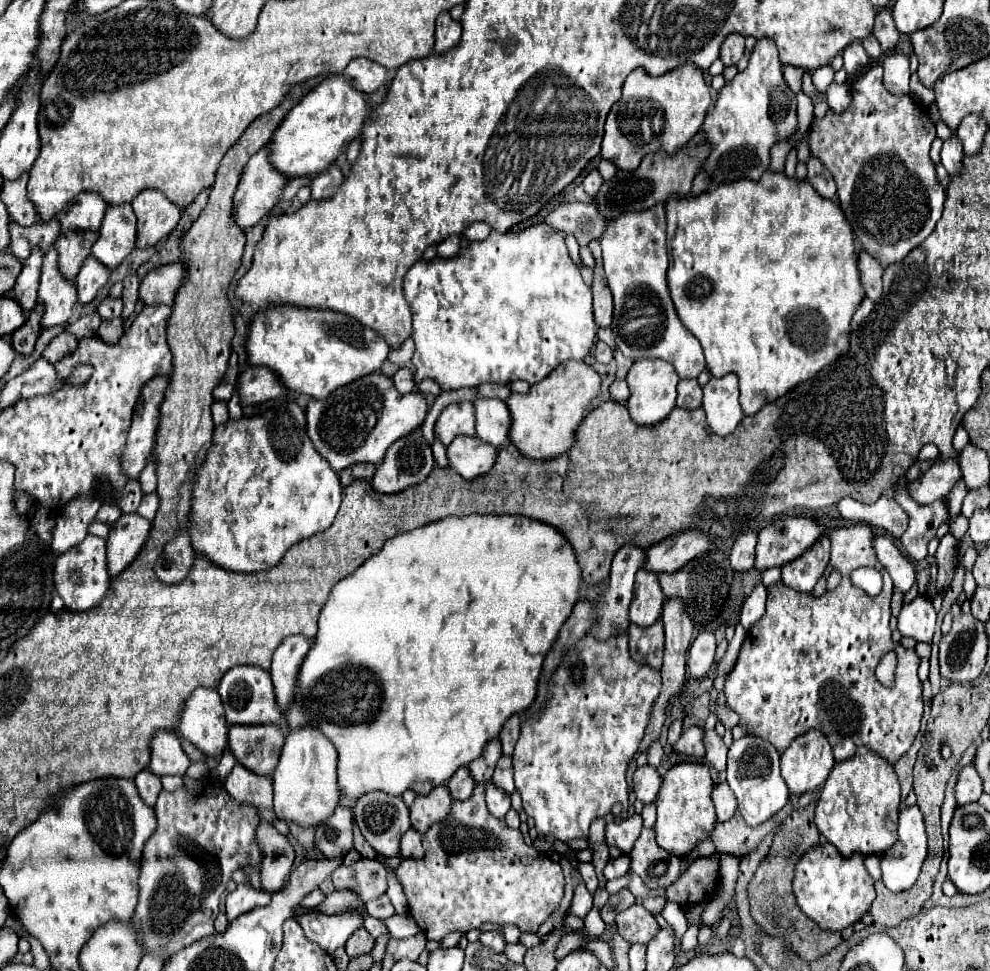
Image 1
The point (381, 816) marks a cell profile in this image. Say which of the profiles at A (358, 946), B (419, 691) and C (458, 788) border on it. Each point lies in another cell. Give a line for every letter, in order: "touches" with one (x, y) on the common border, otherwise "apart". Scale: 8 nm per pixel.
A: apart
B: touches (380, 791)
C: apart

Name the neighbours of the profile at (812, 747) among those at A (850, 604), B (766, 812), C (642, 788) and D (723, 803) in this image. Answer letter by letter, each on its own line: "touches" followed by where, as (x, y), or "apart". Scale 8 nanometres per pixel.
A: touches (818, 731)
B: touches (781, 774)
C: apart
D: apart

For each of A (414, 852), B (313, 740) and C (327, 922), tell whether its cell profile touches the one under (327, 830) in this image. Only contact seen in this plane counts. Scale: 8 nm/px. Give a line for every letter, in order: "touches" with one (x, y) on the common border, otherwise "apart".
A: apart
B: touches (328, 816)
C: apart

